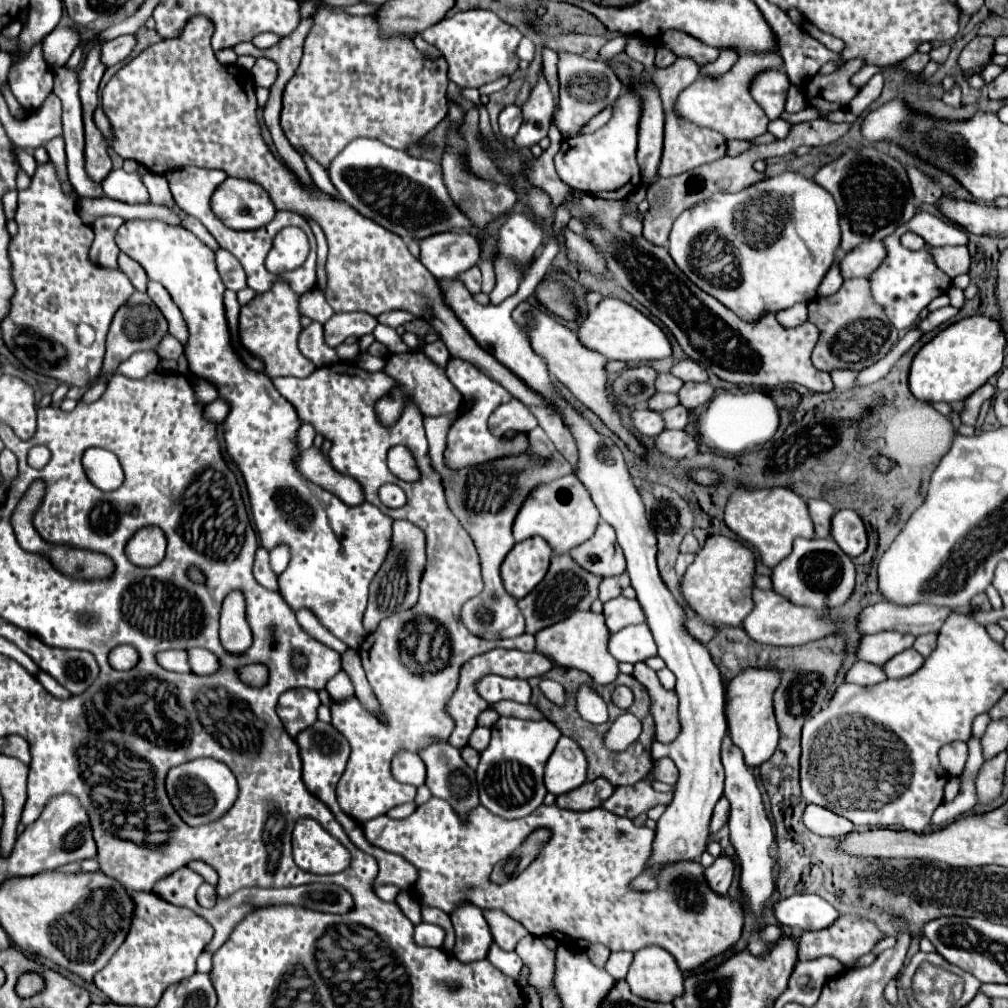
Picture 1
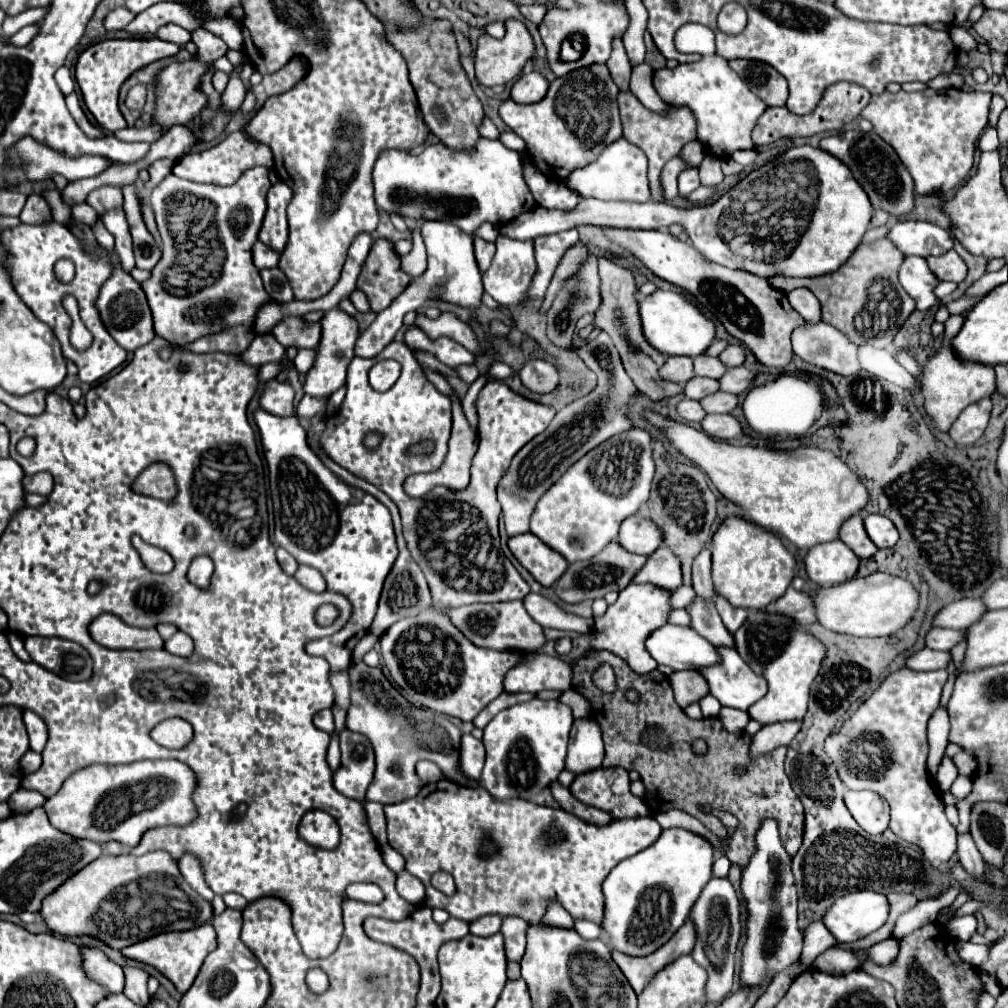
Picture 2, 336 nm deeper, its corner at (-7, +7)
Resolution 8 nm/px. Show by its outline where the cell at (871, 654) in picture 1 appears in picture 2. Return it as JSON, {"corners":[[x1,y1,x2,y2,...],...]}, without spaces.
{"corners":[[963,598,963,600,957,600,955,604,949,604,947,608,939,610,933,620,933,626,969,628,971,624,979,622,987,610,989,608,979,598]]}

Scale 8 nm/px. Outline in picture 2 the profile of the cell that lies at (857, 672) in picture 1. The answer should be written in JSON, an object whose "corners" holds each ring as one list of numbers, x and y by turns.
{"corners":[[923,648,921,652,913,654,907,660,907,668,911,668,911,670,941,670,941,668,949,668,949,662,951,662,951,652]]}

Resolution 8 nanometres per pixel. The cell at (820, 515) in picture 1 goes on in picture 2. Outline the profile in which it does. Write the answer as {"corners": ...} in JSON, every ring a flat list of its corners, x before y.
{"corners":[[851,516,851,520,849,520,847,524,843,524,839,538,841,538,851,550,855,550,859,558,871,558,871,556,879,550,879,548,875,548,875,544,873,544,871,538,867,536,861,516]]}

